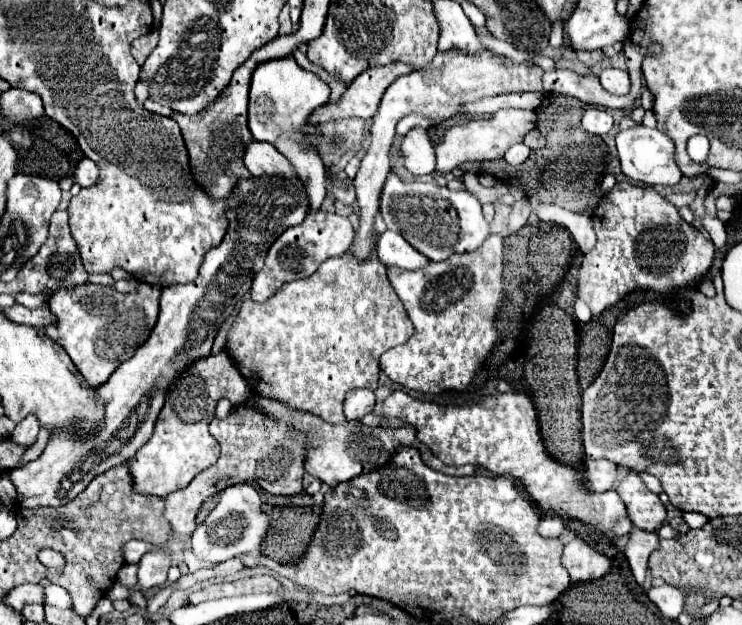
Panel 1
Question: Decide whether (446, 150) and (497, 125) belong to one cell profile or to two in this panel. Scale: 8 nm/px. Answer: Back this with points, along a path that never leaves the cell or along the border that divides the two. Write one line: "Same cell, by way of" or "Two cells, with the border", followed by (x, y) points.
Same cell, by way of (473, 148)

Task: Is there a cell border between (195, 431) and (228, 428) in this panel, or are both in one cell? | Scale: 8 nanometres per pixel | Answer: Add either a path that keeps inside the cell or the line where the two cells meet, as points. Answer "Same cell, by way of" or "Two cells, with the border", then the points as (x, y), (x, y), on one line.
Two cells, with the border (164, 499), (168, 494), (185, 488), (200, 472), (213, 466), (218, 461), (221, 448), (209, 431), (210, 422), (215, 418)

